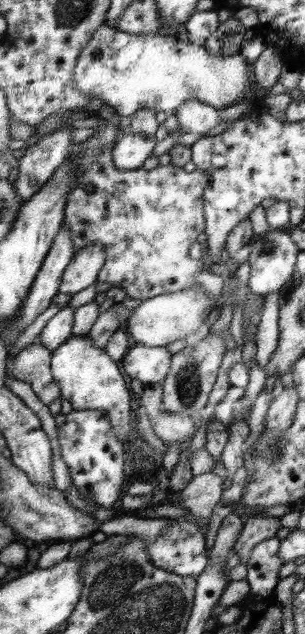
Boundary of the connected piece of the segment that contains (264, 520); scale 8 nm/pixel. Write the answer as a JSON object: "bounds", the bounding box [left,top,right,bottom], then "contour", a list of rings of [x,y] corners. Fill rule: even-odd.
{"bounds":[233,515,280,565],"contour":[[[261,515],[245,519],[240,539],[234,543],[233,554],[240,556],[240,562],[247,565],[252,550],[261,542],[274,538],[280,527],[280,518]]]}

